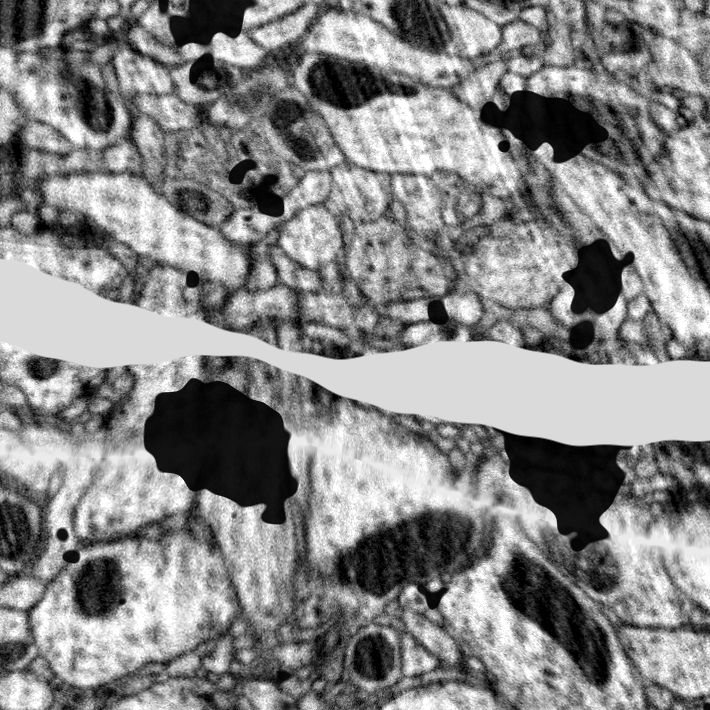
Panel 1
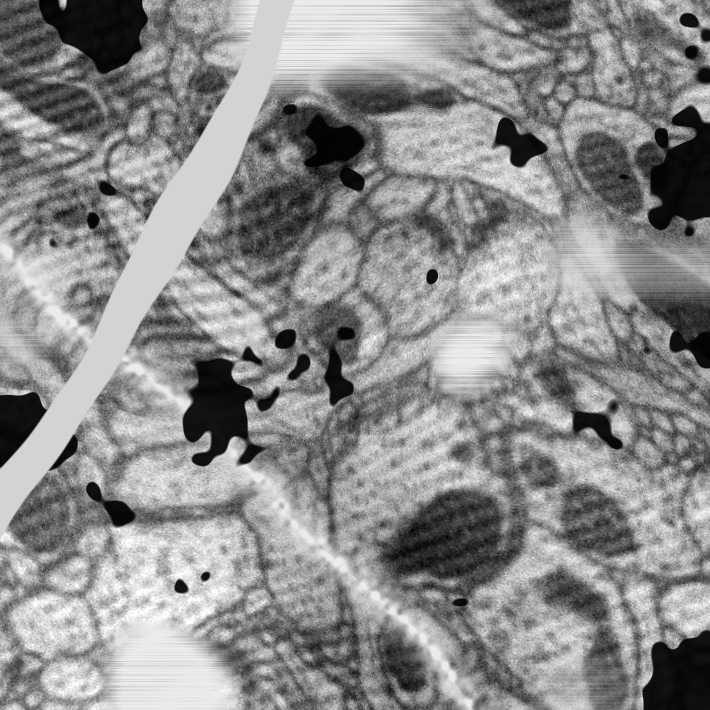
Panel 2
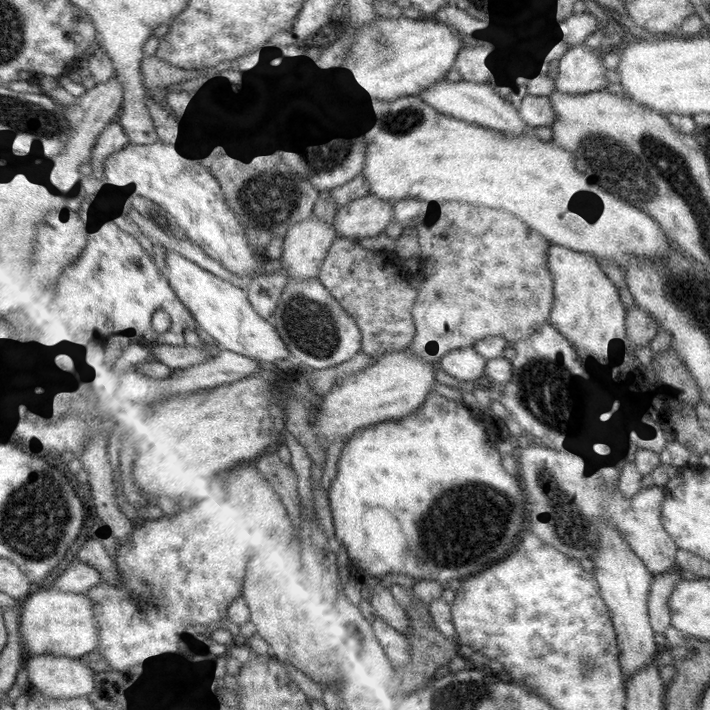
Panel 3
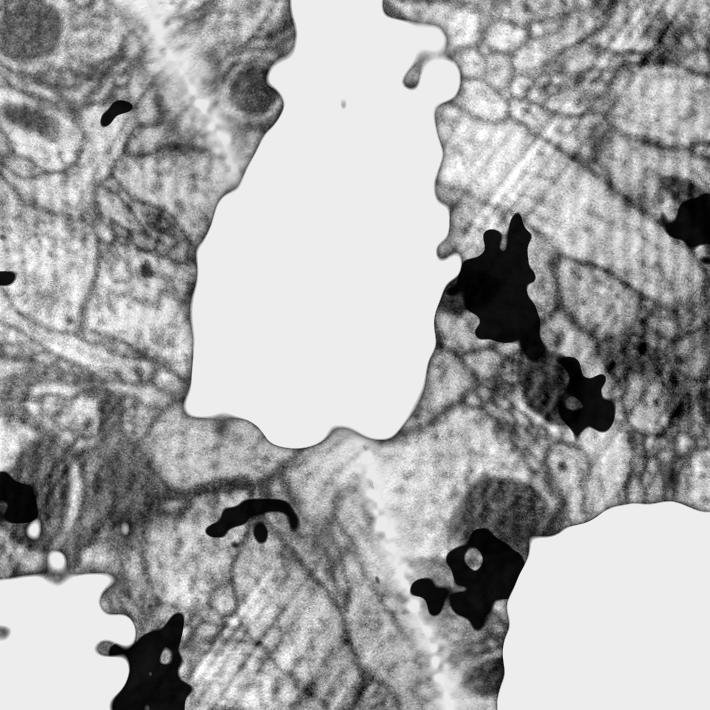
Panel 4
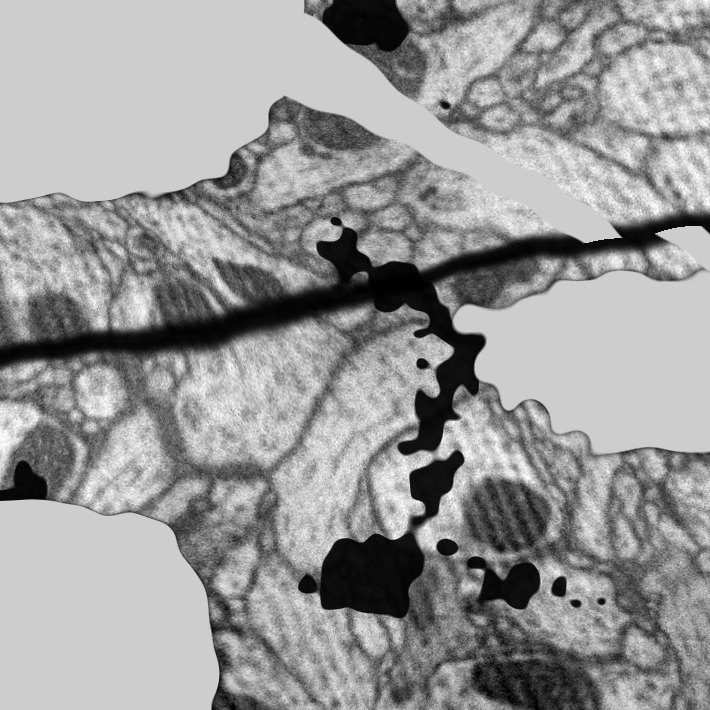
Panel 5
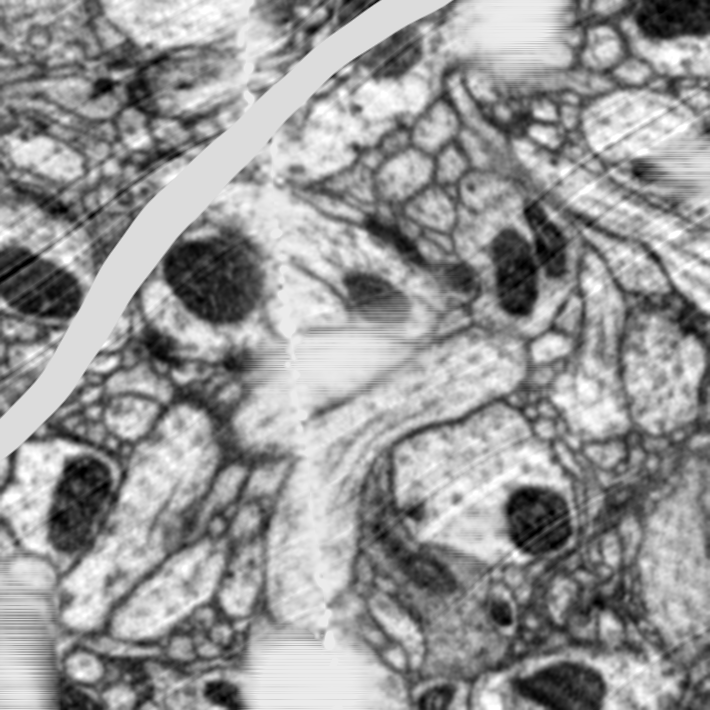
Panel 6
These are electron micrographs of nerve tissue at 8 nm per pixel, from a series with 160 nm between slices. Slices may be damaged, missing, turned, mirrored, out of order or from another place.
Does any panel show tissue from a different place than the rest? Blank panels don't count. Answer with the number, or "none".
none

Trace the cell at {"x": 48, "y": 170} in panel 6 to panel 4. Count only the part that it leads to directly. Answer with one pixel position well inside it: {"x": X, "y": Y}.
{"x": 49, "y": 137}

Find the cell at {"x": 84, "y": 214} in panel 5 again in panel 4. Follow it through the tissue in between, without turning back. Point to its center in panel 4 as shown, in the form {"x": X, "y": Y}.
{"x": 107, "y": 204}

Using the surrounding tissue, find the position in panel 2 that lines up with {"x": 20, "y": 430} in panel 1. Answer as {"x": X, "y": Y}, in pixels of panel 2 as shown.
{"x": 18, "y": 376}

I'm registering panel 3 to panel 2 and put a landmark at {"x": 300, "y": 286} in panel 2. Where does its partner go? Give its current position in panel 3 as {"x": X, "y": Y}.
{"x": 275, "y": 283}

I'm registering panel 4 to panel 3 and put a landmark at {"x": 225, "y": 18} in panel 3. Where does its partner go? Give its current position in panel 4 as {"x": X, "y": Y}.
{"x": 240, "y": 4}

